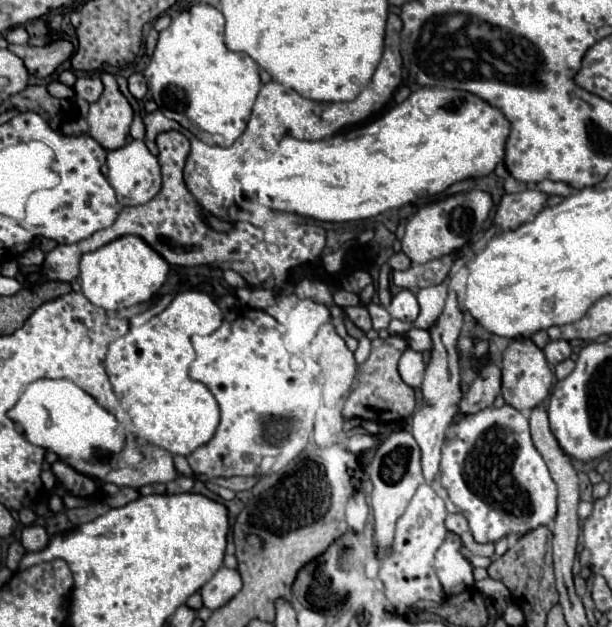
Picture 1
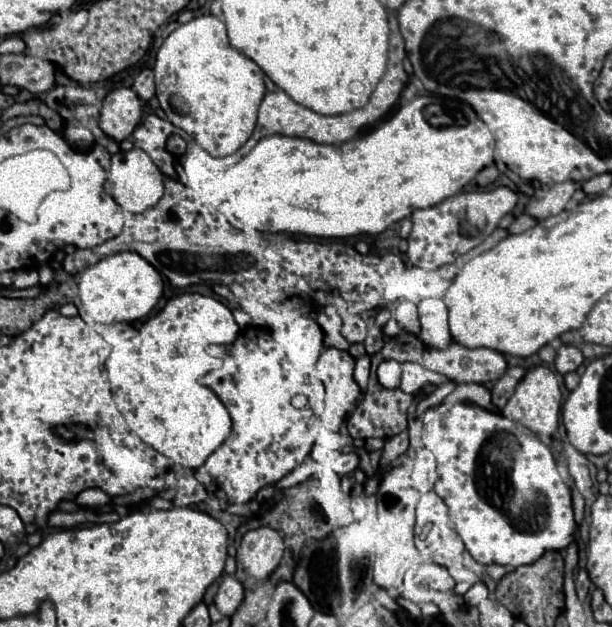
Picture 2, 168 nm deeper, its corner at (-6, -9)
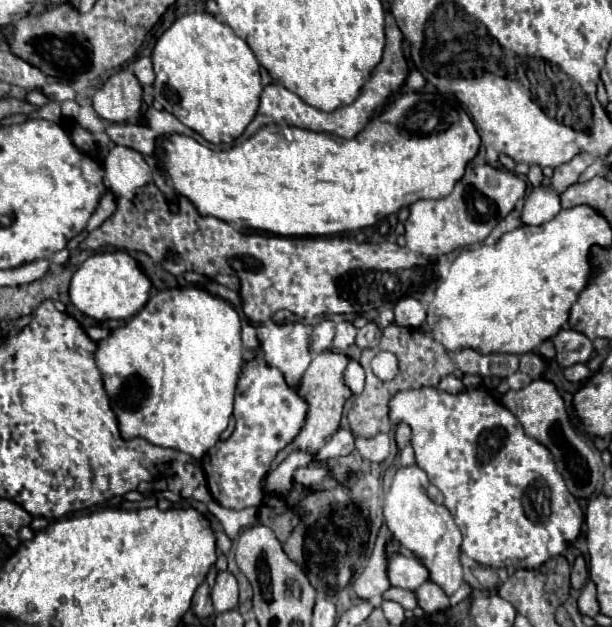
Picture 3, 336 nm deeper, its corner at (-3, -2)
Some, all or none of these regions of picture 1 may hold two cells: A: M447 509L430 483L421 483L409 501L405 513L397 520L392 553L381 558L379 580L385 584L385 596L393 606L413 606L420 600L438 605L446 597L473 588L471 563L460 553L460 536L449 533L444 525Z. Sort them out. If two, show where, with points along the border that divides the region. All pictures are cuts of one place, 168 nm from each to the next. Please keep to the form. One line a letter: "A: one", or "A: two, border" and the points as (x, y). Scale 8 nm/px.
A: two, border (447, 535), (436, 549), (430, 563), (446, 596)

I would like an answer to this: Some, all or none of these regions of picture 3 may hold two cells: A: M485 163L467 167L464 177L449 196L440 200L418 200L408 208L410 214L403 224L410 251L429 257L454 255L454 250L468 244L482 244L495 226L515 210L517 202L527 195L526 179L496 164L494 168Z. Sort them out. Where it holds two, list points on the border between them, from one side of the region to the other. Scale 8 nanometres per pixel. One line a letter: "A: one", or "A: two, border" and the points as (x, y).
A: one

